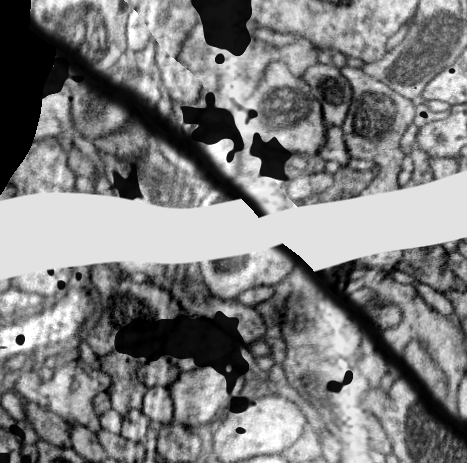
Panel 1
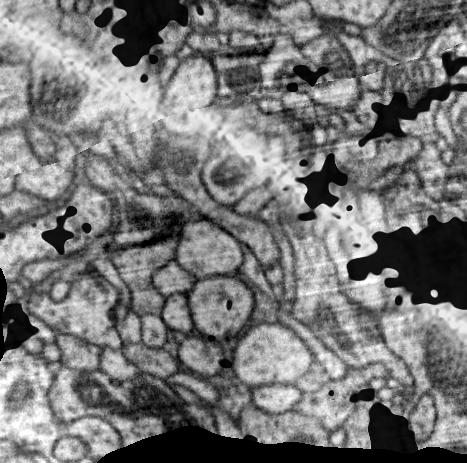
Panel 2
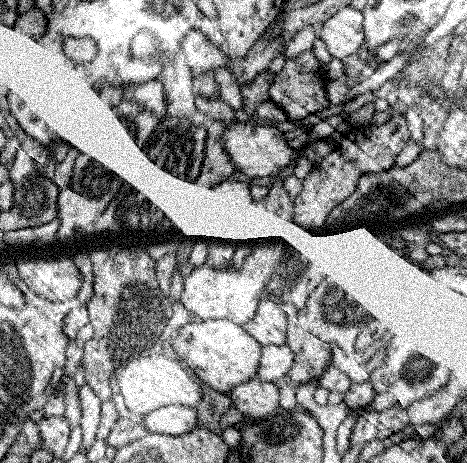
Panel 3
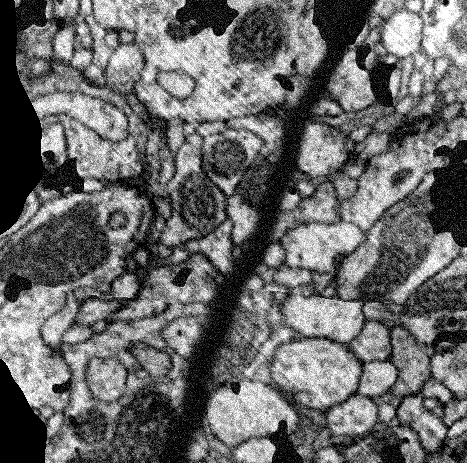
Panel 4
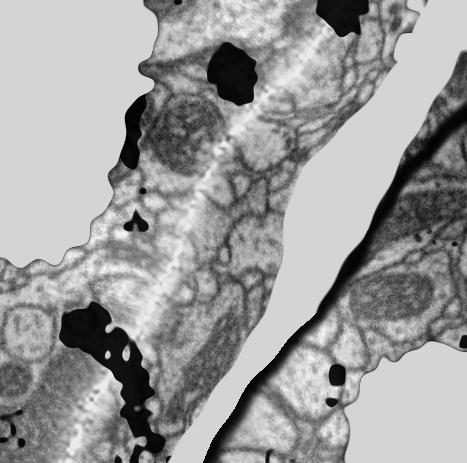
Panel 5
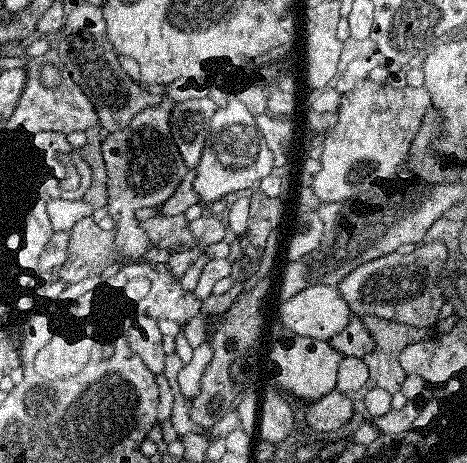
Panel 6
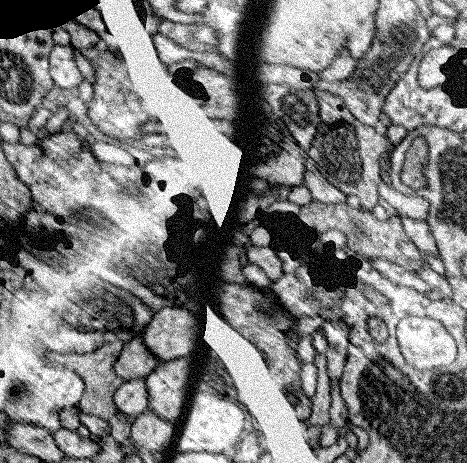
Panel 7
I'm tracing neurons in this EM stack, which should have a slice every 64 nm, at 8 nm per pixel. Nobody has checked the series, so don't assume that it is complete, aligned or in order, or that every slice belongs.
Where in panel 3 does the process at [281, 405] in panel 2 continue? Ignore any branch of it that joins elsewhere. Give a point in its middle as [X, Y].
[170, 420]

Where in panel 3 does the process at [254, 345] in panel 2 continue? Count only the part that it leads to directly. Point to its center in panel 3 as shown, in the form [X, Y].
[152, 381]

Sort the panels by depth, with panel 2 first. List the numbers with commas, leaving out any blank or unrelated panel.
2, 1, 6, 7, 5, 4, 3

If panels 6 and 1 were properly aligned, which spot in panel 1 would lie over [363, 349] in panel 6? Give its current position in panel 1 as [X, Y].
[152, 379]

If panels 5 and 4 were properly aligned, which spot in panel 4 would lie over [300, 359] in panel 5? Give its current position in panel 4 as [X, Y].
[317, 354]

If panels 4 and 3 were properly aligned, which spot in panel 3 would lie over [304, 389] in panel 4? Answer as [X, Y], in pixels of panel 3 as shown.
[210, 367]

